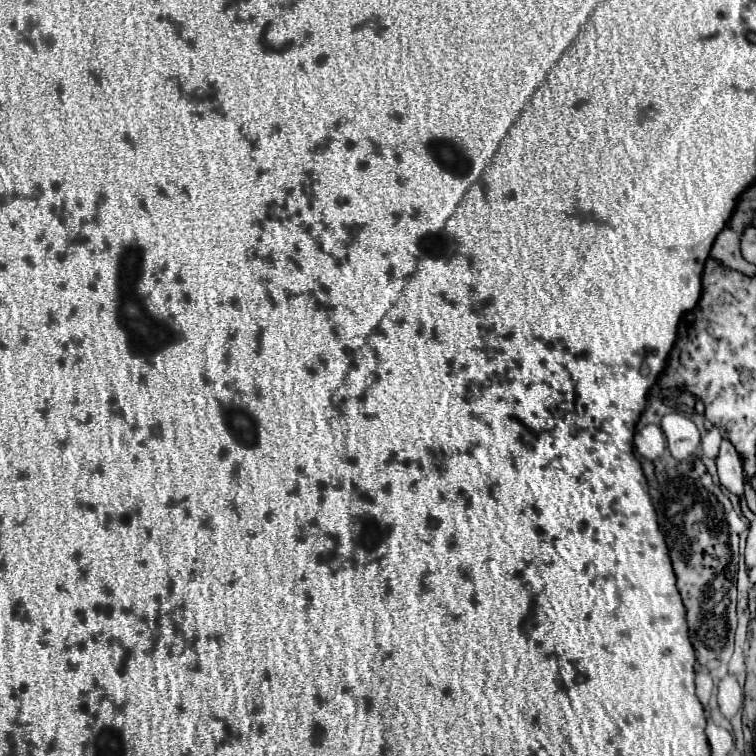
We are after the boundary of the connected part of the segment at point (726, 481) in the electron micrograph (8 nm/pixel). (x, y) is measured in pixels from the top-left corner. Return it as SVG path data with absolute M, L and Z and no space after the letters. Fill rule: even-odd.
M727 439L721 441L721 449L717 455L717 471L719 471L721 485L725 485L731 493L741 497L743 495L743 483L745 483L743 463L739 459L739 453L731 445L731 441L727 441Z

